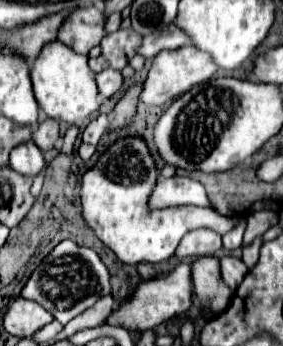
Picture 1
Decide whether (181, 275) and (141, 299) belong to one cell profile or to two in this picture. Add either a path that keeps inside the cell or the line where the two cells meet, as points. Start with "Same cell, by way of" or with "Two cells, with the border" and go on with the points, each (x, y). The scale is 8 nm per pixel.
Same cell, by way of (166, 297)

